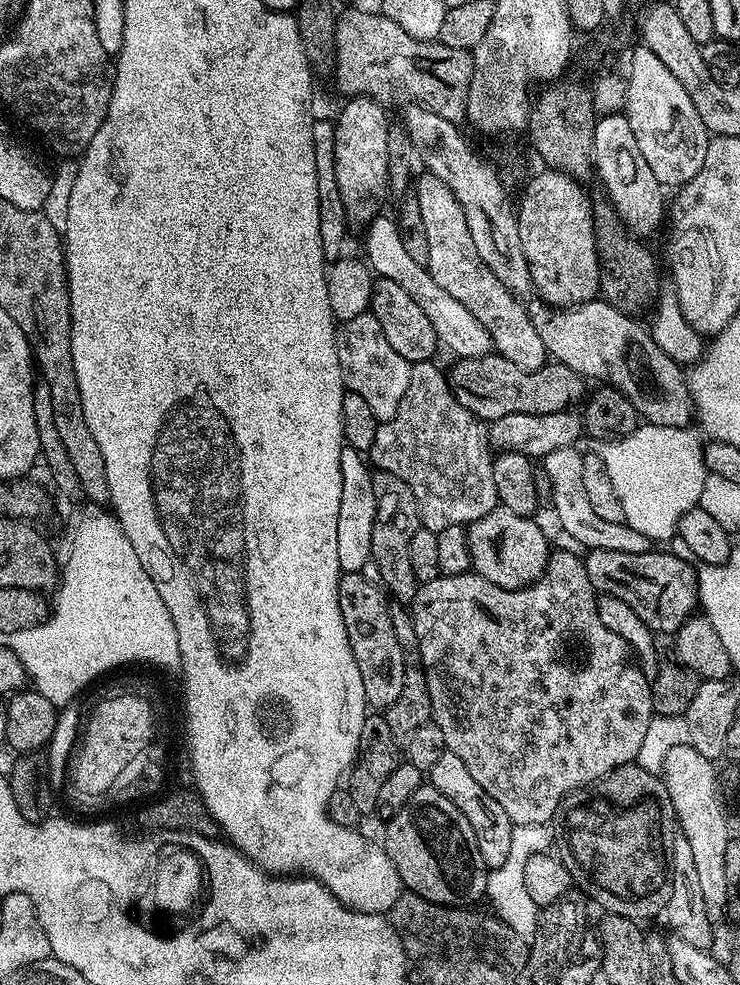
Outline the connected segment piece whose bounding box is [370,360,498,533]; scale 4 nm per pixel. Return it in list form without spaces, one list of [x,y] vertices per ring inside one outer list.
[[[432,360],[413,364],[410,386],[406,386],[406,394],[402,394],[402,402],[398,402],[398,414],[376,425],[370,460],[379,471],[394,474],[410,486],[420,507],[421,525],[434,533],[455,524],[467,526],[498,507],[493,459],[485,421],[479,420],[473,412],[466,410],[466,406],[462,406],[462,402],[458,402],[448,384],[445,369],[440,369]]]

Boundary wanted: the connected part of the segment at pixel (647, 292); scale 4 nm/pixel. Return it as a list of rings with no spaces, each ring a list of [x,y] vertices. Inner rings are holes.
[[[596,186],[596,189],[591,189],[590,199],[592,201],[592,217],[594,218],[594,238],[600,259],[600,296],[610,306],[629,314],[640,314],[636,312],[642,311],[643,308],[645,310],[651,309],[658,299],[658,291],[656,292],[656,290],[660,286],[660,276],[656,270],[656,260],[652,257],[651,250],[644,245],[647,243],[641,237],[635,236],[625,226],[614,202],[610,202],[608,193],[604,191],[603,187]]]

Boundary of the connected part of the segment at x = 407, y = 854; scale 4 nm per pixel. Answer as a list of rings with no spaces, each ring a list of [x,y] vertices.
[[[422,786],[392,816],[387,817],[388,829],[384,832],[382,847],[384,853],[391,858],[400,875],[401,885],[407,891],[417,892],[435,904],[445,906],[472,906],[475,900],[485,899],[490,869],[484,864],[482,854],[478,850],[478,842],[474,838],[474,830],[470,822],[466,822],[466,814],[446,798],[446,794],[438,794],[431,786]]]

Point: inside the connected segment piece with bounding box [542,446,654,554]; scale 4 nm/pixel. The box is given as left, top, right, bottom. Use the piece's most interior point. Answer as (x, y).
(564, 467)

